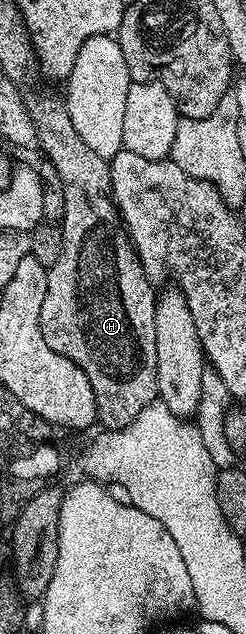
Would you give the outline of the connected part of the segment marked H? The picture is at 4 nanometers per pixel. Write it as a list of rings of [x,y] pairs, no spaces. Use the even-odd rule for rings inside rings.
[[[29,94],[26,100],[30,117],[33,118],[34,127],[37,129],[39,150],[41,152],[44,151],[43,158],[47,162],[52,163],[54,169],[58,169],[58,177],[62,177],[62,194],[66,196],[66,209],[64,210],[64,221],[62,224],[62,230],[64,232],[64,236],[62,237],[62,253],[58,256],[58,261],[54,261],[54,265],[48,268],[46,301],[42,301],[42,309],[40,310],[42,337],[46,337],[46,345],[50,345],[50,349],[54,349],[54,353],[58,353],[62,357],[74,361],[74,365],[78,365],[86,373],[86,377],[90,381],[90,389],[94,389],[96,418],[99,426],[104,429],[125,427],[126,425],[130,425],[130,421],[134,421],[134,417],[138,417],[138,413],[142,413],[142,409],[146,409],[151,403],[157,402],[158,399],[156,394],[158,341],[156,340],[156,330],[154,329],[154,313],[156,312],[158,295],[155,290],[152,292],[152,287],[154,287],[153,280],[145,275],[144,266],[140,264],[140,258],[133,251],[132,243],[128,240],[127,234],[120,222],[116,202],[112,200],[110,169],[108,168],[109,160],[102,158],[98,153],[94,153],[94,149],[90,149],[90,145],[86,145],[86,141],[82,141],[82,137],[78,137],[78,129],[74,129],[74,121],[70,121],[68,109],[63,98],[51,99],[48,95],[31,96]]]

